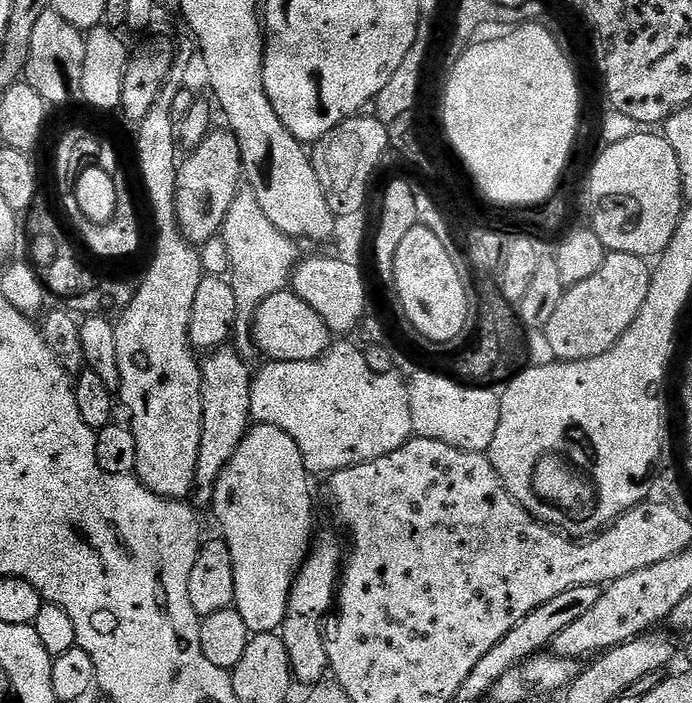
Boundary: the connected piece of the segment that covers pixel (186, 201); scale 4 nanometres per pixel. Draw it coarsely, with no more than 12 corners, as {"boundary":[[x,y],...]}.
{"boundary":[[229,130],[209,132],[176,173],[189,244],[223,229],[245,170]]}

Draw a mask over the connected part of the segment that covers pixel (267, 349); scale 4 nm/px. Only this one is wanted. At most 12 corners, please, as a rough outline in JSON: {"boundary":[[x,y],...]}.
{"boundary":[[291,290],[270,294],[251,339],[268,360],[317,360],[326,322]]}

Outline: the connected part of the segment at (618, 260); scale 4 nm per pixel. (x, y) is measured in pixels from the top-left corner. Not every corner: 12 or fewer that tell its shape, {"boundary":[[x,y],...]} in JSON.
{"boundary":[[609,252],[542,336],[560,362],[610,350],[638,318],[645,257]]}

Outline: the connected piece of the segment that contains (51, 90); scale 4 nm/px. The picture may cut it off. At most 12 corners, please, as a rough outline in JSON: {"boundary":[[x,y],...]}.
{"boundary":[[44,12],[30,38],[27,87],[45,104],[80,96],[81,29]]}

